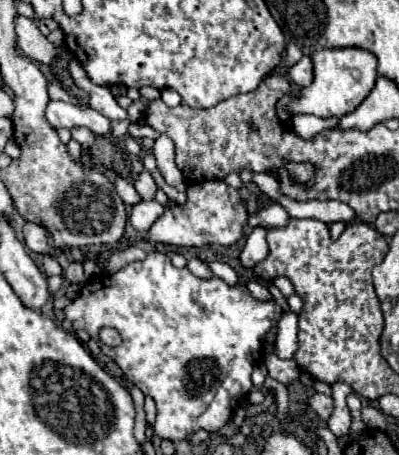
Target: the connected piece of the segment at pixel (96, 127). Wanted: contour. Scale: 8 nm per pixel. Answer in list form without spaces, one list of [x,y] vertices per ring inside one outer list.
[[[50,101],[46,115],[55,129],[88,127],[94,135],[102,135],[102,137],[110,133],[110,119],[106,119],[104,115],[100,115],[96,109],[88,105],[80,107],[64,101]]]

